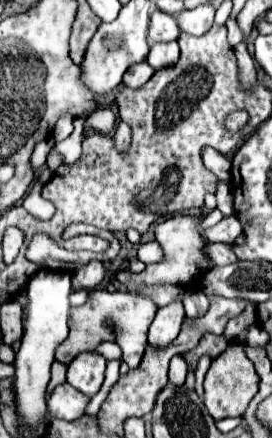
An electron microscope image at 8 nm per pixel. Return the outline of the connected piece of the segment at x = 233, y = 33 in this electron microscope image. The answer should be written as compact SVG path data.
M230 17L230 19L226 21L226 27L228 27L228 41L230 41L230 45L232 45L232 47L236 47L236 45L244 39L242 29L238 29L236 17Z

